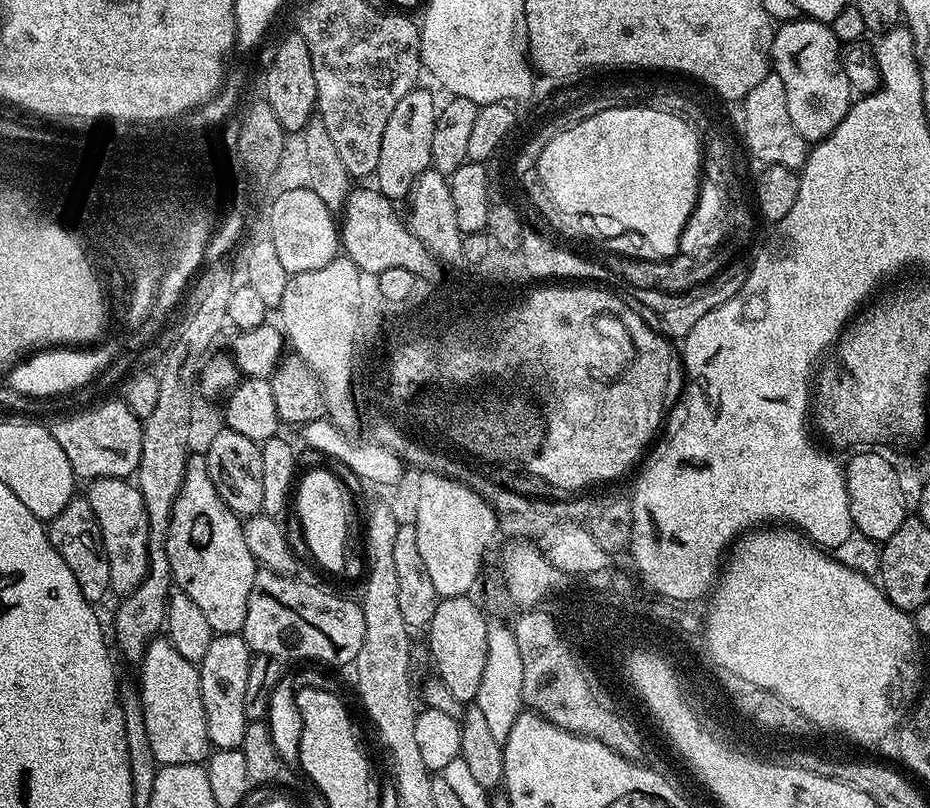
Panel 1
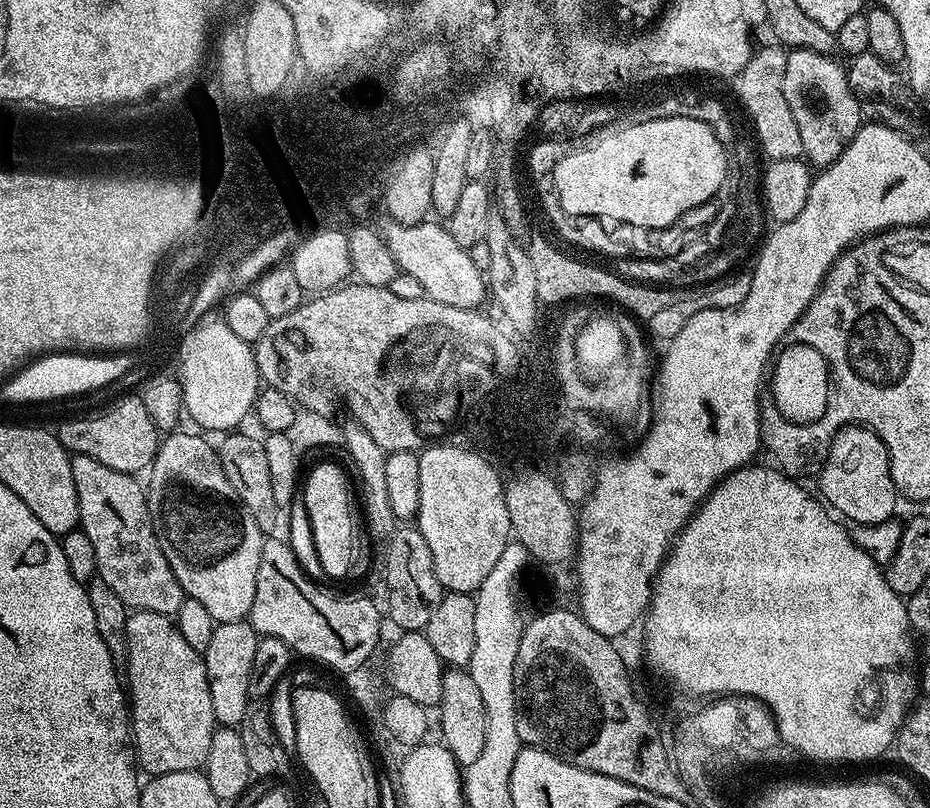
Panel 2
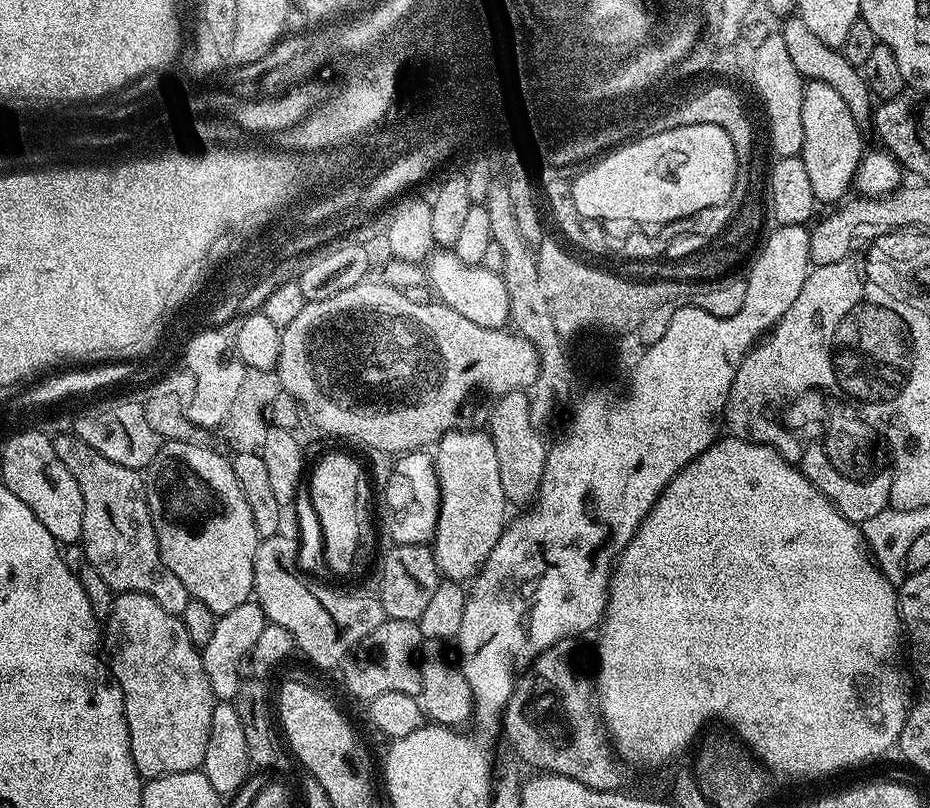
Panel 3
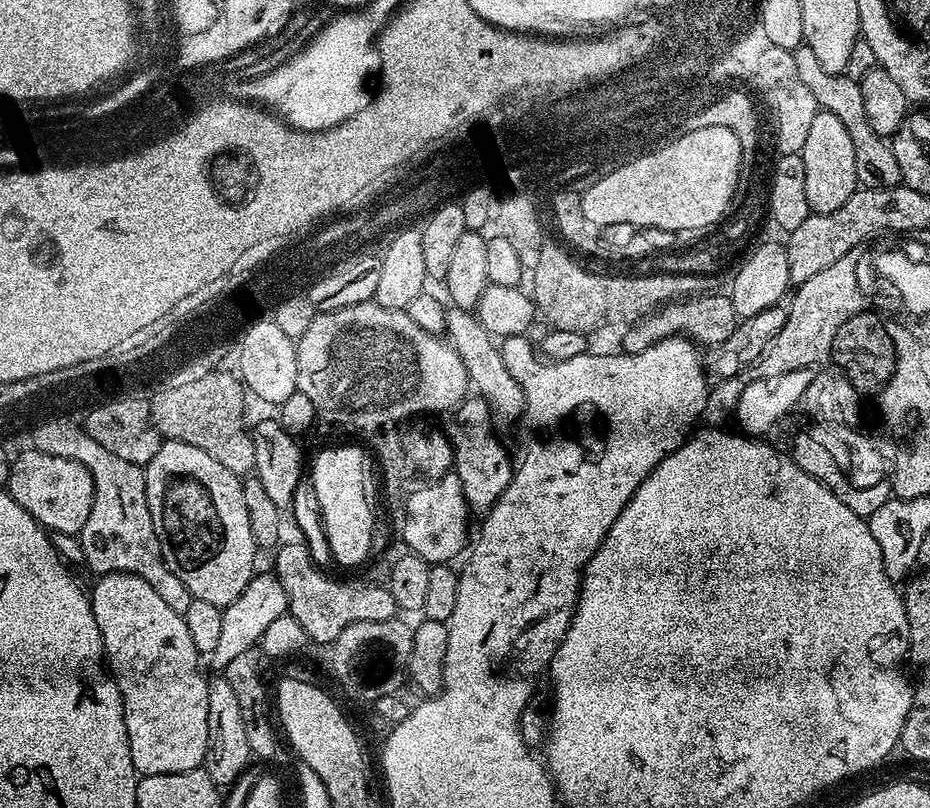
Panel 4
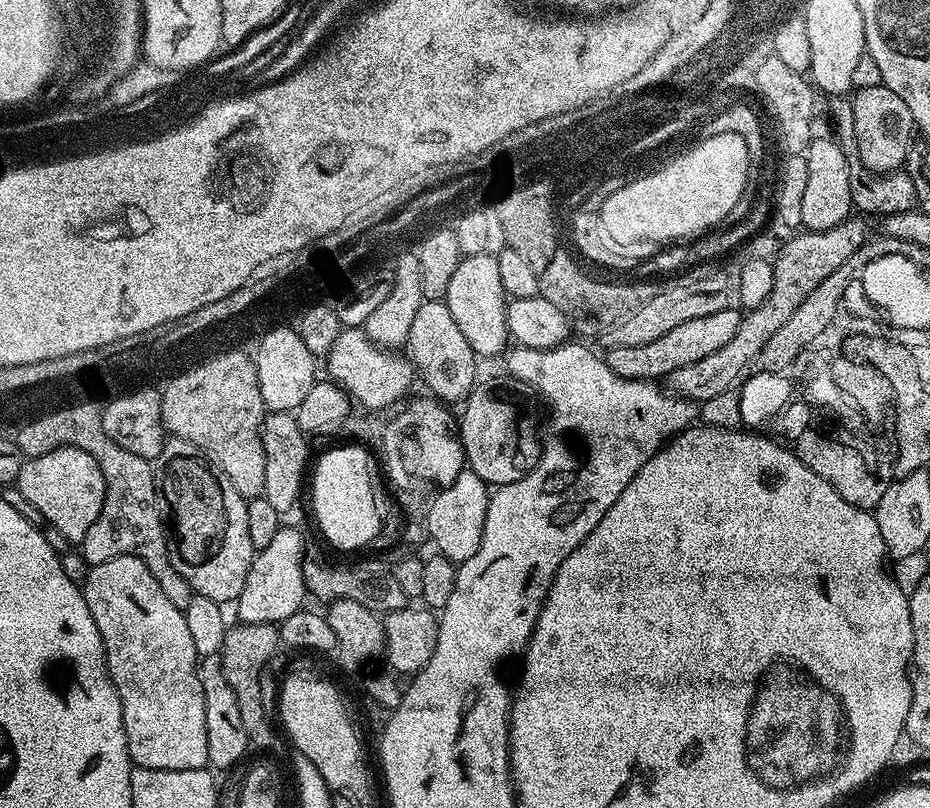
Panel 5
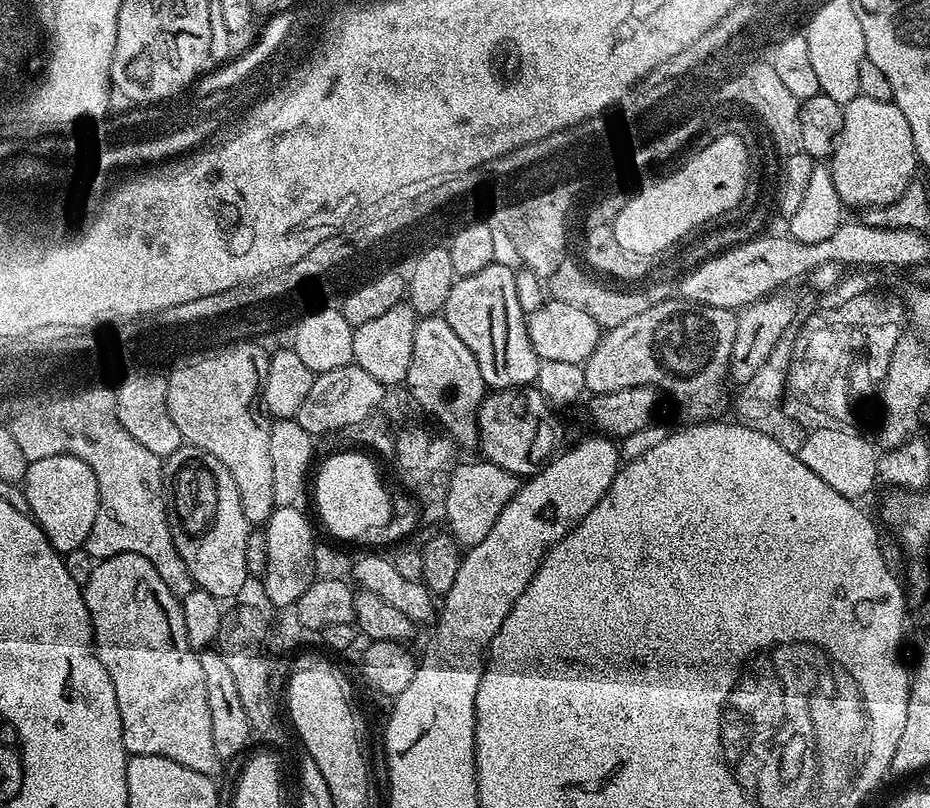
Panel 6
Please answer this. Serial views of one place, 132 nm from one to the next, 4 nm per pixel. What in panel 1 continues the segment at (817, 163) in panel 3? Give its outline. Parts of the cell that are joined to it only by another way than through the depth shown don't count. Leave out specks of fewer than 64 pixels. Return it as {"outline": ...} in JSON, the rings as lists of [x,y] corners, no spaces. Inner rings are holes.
{"outline":[[[797,18],[783,21],[772,33],[771,67],[782,78],[782,86],[786,86],[786,106],[790,109],[790,122],[794,122],[794,130],[802,134],[809,142],[825,140],[833,130],[846,118],[854,103],[854,93],[846,78],[846,70],[842,70],[842,45],[832,33],[831,27],[822,20]]]}

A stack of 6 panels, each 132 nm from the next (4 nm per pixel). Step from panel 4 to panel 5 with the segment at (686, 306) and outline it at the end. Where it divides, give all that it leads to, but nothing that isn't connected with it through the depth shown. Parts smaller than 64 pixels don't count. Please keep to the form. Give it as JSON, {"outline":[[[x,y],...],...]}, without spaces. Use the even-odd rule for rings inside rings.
{"outline":[[[729,306],[718,310],[718,314],[706,314],[706,318],[690,318],[690,322],[682,322],[674,326],[674,330],[666,330],[662,338],[654,338],[654,342],[646,342],[646,346],[609,348],[606,359],[610,370],[627,380],[655,381],[657,378],[667,378],[674,370],[690,366],[698,362],[698,358],[714,354],[714,350],[722,350],[722,346],[726,346],[726,342],[734,338],[742,319],[741,313],[736,313],[734,308]]]}

